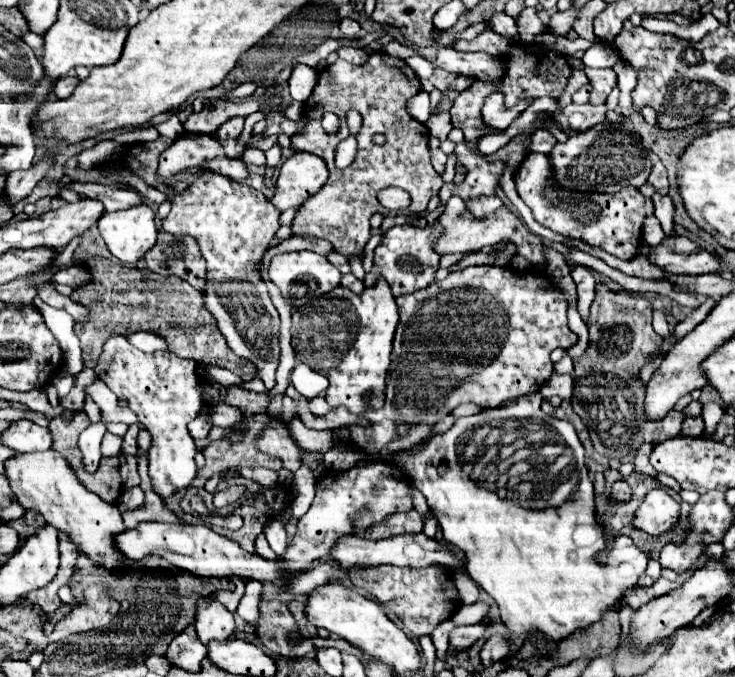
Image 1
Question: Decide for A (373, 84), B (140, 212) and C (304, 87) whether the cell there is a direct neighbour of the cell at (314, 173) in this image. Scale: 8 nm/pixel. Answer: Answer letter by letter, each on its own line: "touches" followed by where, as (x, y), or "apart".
A: touches (327, 178)
B: apart
C: apart

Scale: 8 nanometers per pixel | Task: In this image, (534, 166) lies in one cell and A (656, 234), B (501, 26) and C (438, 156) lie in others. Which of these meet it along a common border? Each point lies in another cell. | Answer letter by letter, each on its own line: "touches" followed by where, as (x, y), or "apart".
A: touches (642, 225)
B: apart
C: apart

